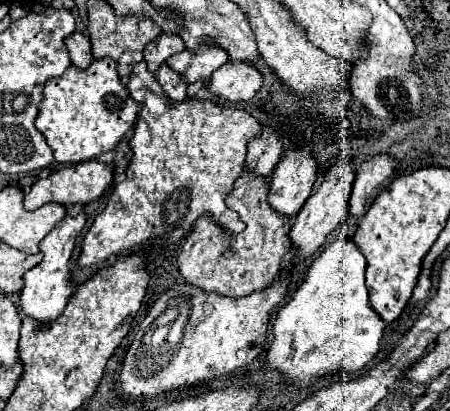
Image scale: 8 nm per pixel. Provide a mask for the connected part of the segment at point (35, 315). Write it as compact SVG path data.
M79 212L75 218L65 216L65 220L39 242L39 248L43 252L43 260L35 268L25 272L25 276L23 276L25 284L23 284L23 290L19 294L19 306L21 306L25 316L29 316L41 324L51 324L63 314L63 310L69 302L69 296L71 296L69 258L71 258L71 252L75 248L75 238L83 230L83 226L85 226L83 212Z

